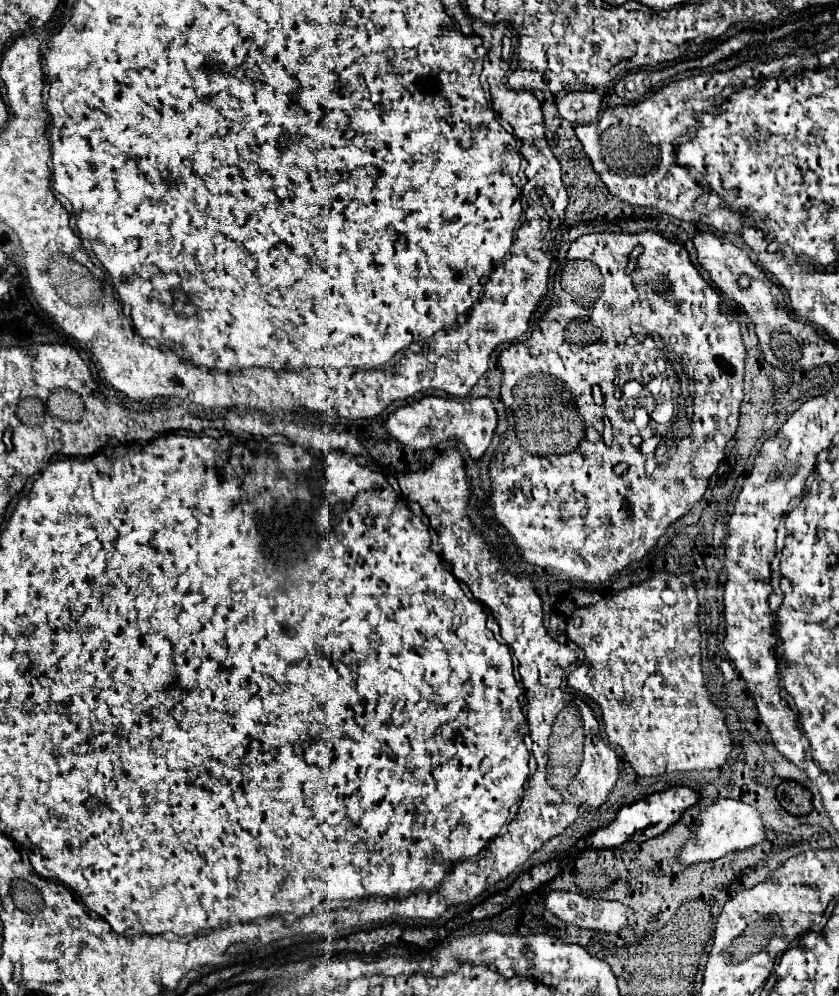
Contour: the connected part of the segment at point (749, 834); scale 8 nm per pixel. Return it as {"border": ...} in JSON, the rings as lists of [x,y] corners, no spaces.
{"border":[[[717,798],[709,806],[705,806],[701,814],[695,818],[695,830],[691,832],[689,840],[681,846],[677,854],[677,862],[697,864],[697,862],[707,862],[707,860],[717,860],[733,850],[745,850],[763,840],[765,840],[765,828],[755,808],[743,804],[741,800]]]}

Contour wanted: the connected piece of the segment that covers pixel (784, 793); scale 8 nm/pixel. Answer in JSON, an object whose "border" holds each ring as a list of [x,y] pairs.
{"border":[[[783,780],[777,786],[777,800],[783,808],[787,808],[787,812],[793,814],[807,814],[811,810],[811,802],[809,796],[803,796],[803,786],[791,780]]]}

